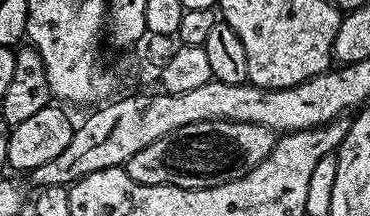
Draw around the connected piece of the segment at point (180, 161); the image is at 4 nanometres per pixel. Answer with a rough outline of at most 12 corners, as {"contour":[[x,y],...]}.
{"contour":[[199,120],[124,164],[147,186],[210,188],[243,178],[272,128]]}

